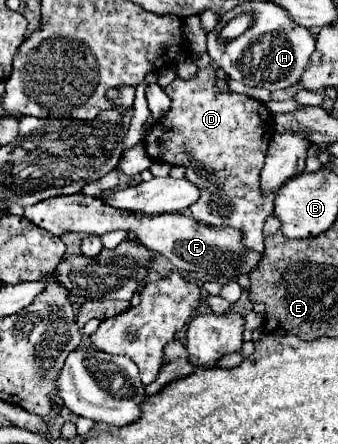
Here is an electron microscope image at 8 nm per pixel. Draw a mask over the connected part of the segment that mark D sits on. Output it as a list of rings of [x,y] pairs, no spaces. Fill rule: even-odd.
[[[214,67],[200,69],[198,75],[188,81],[176,77],[164,89],[172,99],[170,111],[144,137],[144,147],[152,159],[190,167],[186,177],[202,187],[200,201],[190,207],[196,221],[210,227],[240,229],[244,249],[262,255],[262,225],[264,219],[272,215],[274,197],[264,197],[260,193],[260,171],[264,167],[268,143],[274,135],[274,123],[268,109],[260,101],[240,93],[220,93],[214,87],[214,81]],[[194,169],[212,169],[214,185],[202,175],[196,175]]]

